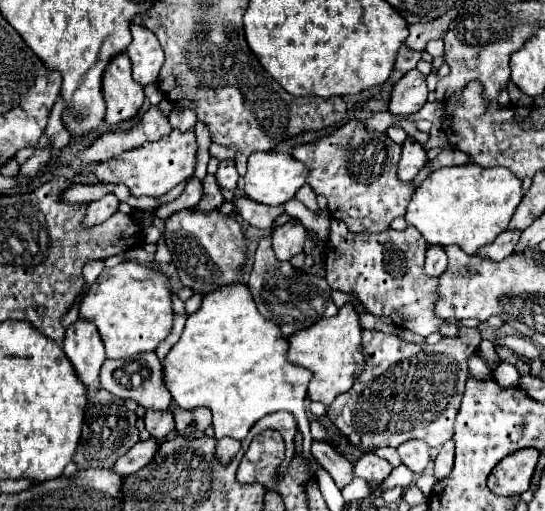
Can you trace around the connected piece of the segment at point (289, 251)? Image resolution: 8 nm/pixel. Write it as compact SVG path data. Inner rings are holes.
M290 220L272 232L272 250L280 262L290 260L304 246L306 228L298 220Z

